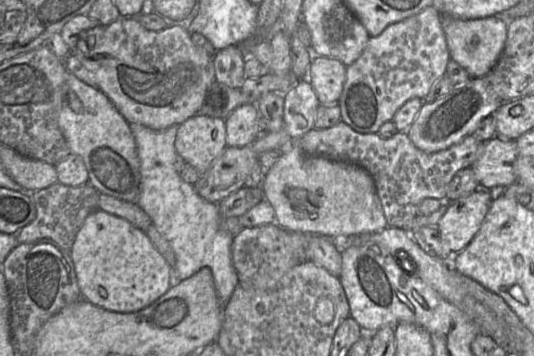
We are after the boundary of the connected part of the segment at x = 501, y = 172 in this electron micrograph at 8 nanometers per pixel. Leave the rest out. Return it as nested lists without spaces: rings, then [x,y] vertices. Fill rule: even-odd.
[[[498,136],[482,142],[480,154],[471,165],[481,188],[492,192],[492,198],[517,182],[514,163],[517,156],[515,140]]]

